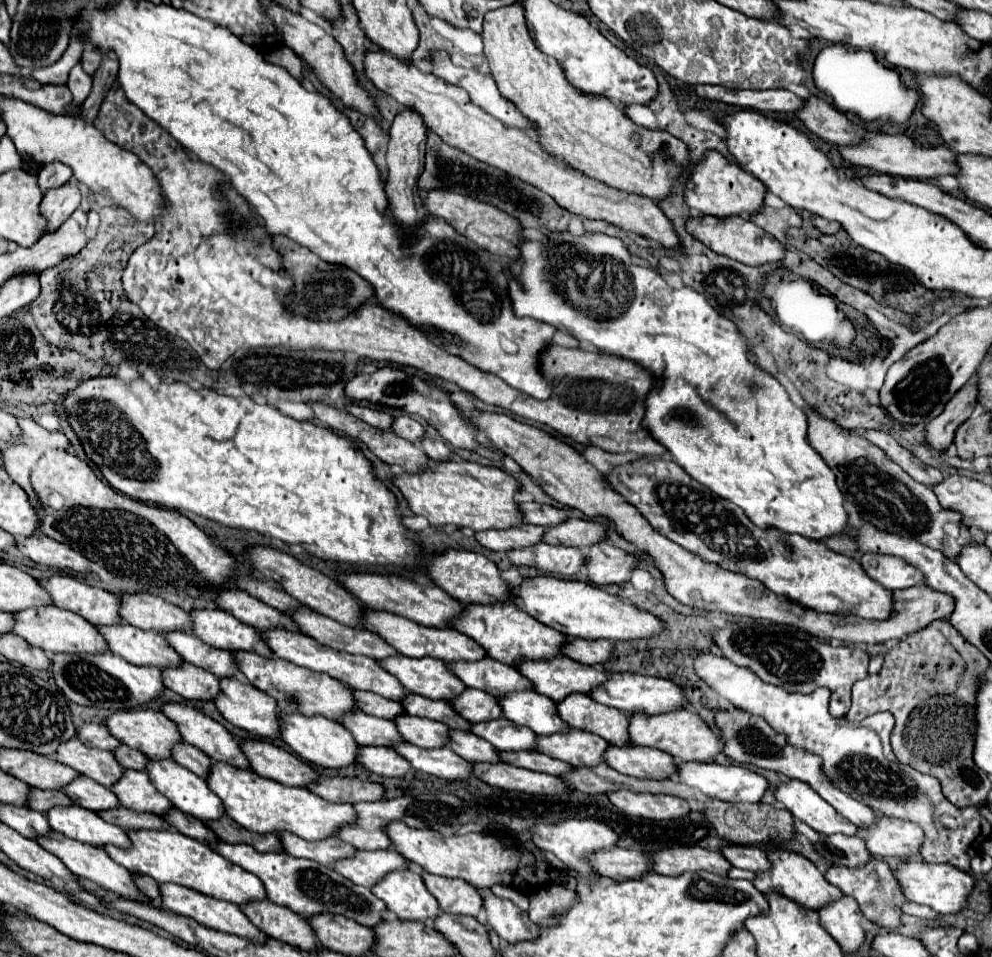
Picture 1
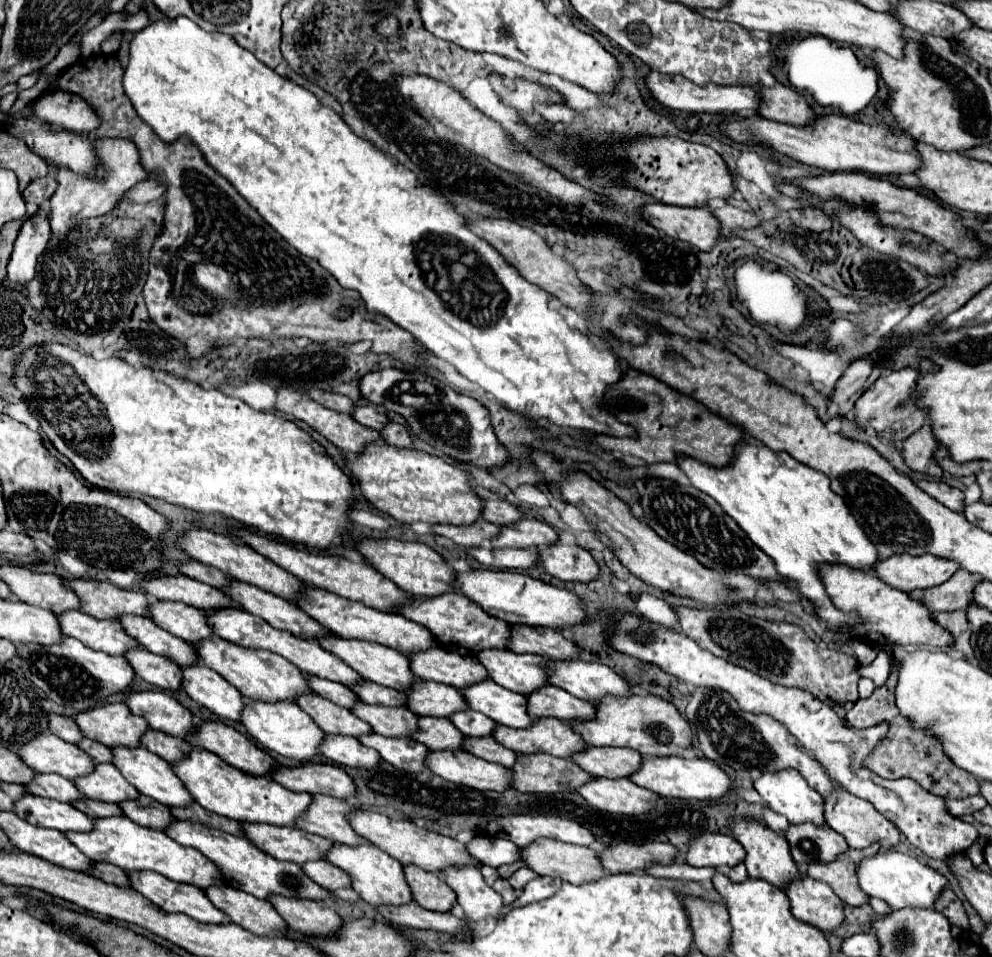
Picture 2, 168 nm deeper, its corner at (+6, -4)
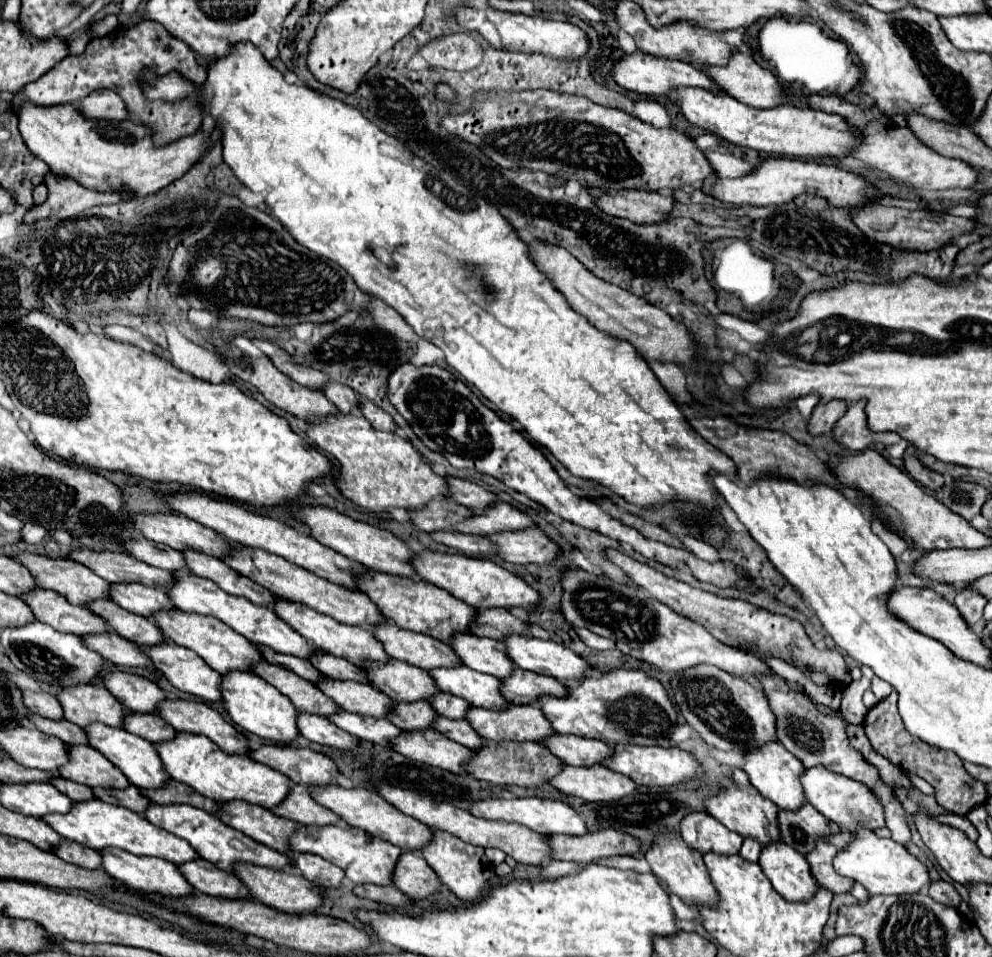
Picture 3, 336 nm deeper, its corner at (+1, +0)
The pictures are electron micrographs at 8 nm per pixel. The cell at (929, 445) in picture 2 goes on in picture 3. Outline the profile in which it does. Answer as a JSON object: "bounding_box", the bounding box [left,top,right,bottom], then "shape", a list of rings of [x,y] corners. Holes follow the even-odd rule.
{"bounding_box":[905,447,943,491],"shape":[[[907,447],[907,453],[905,453],[905,469],[907,469],[907,473],[915,479],[915,481],[919,481],[923,487],[927,487],[927,489],[931,489],[931,491],[937,491],[937,489],[941,489],[943,487],[943,475],[939,475],[939,473],[935,473],[935,471],[931,471],[931,469],[927,469],[927,467],[923,467],[921,463],[919,463],[919,459],[915,457],[915,447]]]}

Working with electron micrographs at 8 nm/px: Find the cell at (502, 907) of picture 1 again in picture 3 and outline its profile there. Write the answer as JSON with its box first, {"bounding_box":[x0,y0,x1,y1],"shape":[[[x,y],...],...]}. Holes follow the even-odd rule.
{"bounding_box":[421,829,493,903],"shape":[[[435,829],[433,839],[429,841],[429,845],[425,849],[421,849],[421,855],[427,861],[427,865],[437,873],[441,883],[447,885],[463,903],[475,903],[483,895],[487,883],[493,879],[491,863],[485,857],[485,849],[463,843],[461,839],[445,833],[445,831]]]}

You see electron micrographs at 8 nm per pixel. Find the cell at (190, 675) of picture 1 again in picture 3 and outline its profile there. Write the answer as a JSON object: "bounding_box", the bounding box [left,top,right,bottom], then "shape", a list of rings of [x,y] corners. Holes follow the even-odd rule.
{"bounding_box":[81,631,153,667],"shape":[[[103,631],[103,633],[93,633],[81,637],[85,647],[97,651],[99,655],[105,655],[115,665],[125,665],[125,667],[153,667],[153,663],[147,659],[147,655],[131,641],[115,635],[113,631]]]}

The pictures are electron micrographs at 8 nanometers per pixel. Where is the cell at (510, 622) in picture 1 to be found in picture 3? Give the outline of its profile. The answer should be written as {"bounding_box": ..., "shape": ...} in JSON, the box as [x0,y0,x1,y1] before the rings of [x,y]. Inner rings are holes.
{"bounding_box":[359,571,475,643],"shape":[[[369,571],[369,575],[361,579],[359,591],[363,591],[377,605],[381,615],[391,619],[395,625],[431,635],[443,643],[449,643],[453,631],[469,631],[469,621],[475,615],[475,609],[469,607],[467,603],[455,599],[447,591],[423,579],[417,581],[415,577],[399,577],[399,575]]]}

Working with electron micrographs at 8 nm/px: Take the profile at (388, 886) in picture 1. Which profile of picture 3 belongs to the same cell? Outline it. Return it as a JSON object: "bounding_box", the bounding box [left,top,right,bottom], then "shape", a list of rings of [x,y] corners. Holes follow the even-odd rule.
{"bounding_box":[289,825,401,885],"shape":[[[299,825],[297,831],[289,837],[289,847],[291,851],[297,853],[313,853],[319,855],[333,865],[341,867],[351,883],[375,883],[375,885],[391,885],[391,873],[393,867],[401,855],[401,849],[391,845],[389,841],[383,841],[379,837],[369,835],[363,829],[351,827],[351,825]]]}

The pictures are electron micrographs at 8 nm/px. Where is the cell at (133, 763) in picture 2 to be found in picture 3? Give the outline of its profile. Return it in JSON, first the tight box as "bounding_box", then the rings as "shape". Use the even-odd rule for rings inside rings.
{"bounding_box":[85,723,167,789],"shape":[[[91,723],[89,727],[85,727],[85,733],[89,739],[89,745],[99,753],[103,753],[115,767],[119,767],[125,773],[125,777],[131,781],[131,785],[145,787],[145,789],[159,789],[167,779],[167,773],[155,751],[155,745],[145,741],[143,737],[137,737],[121,727],[109,727],[105,723]]]}

